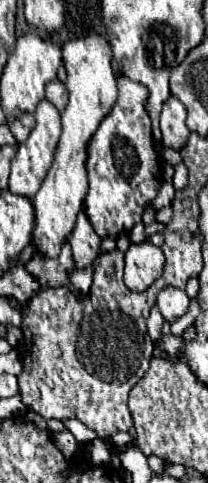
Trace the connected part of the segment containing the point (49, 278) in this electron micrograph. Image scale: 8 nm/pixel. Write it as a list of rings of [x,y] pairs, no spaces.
[[[69,241],[63,243],[61,247],[61,253],[59,257],[45,257],[45,255],[35,255],[27,265],[25,265],[27,273],[31,273],[37,281],[39,281],[39,291],[45,291],[49,287],[63,287],[63,289],[69,289],[73,295],[77,295],[79,299],[85,295],[81,293],[79,289],[73,287],[71,279],[69,279],[69,273],[75,271],[77,267],[73,265],[73,255],[71,255],[71,249],[69,249]]]

